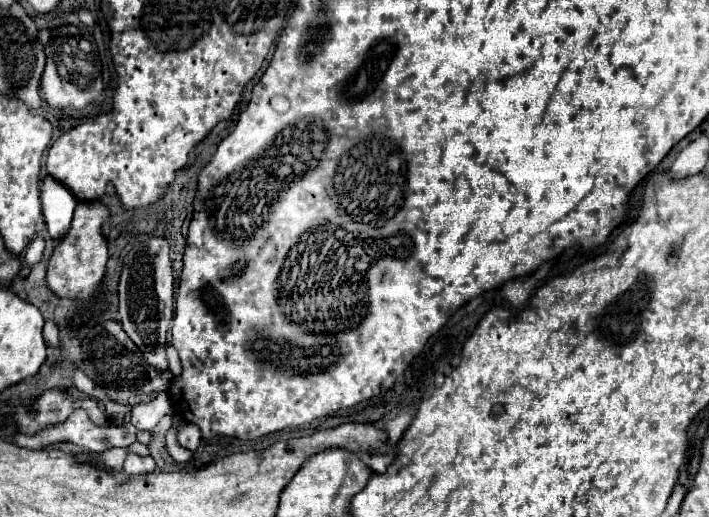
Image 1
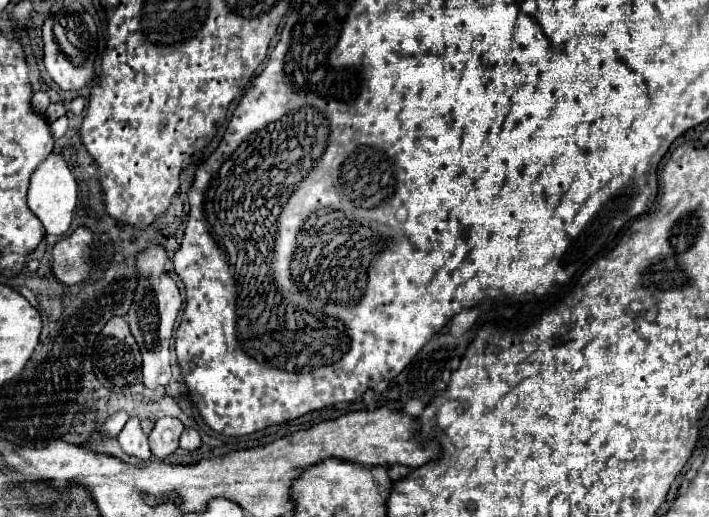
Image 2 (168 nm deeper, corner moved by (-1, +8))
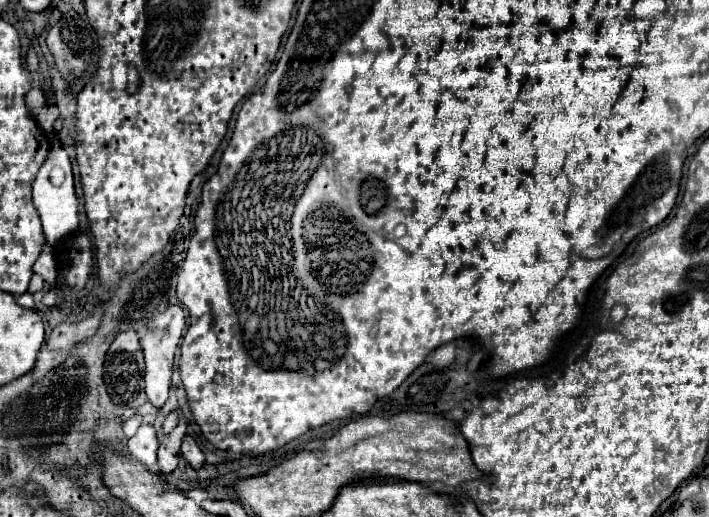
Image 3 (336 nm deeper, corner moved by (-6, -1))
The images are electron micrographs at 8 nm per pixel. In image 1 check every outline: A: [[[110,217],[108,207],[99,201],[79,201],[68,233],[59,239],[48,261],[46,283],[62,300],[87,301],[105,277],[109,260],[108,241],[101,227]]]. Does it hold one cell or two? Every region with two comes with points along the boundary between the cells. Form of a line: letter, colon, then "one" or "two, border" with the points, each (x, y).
A: one

